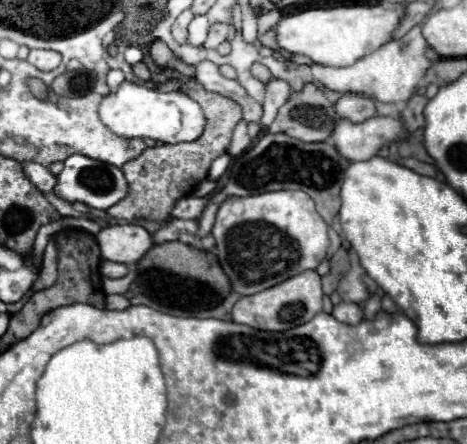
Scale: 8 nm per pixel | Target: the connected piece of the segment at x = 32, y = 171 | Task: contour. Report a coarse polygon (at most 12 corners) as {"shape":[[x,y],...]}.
{"shape":[[24,163],[42,193],[54,193],[56,179],[44,165]]}

